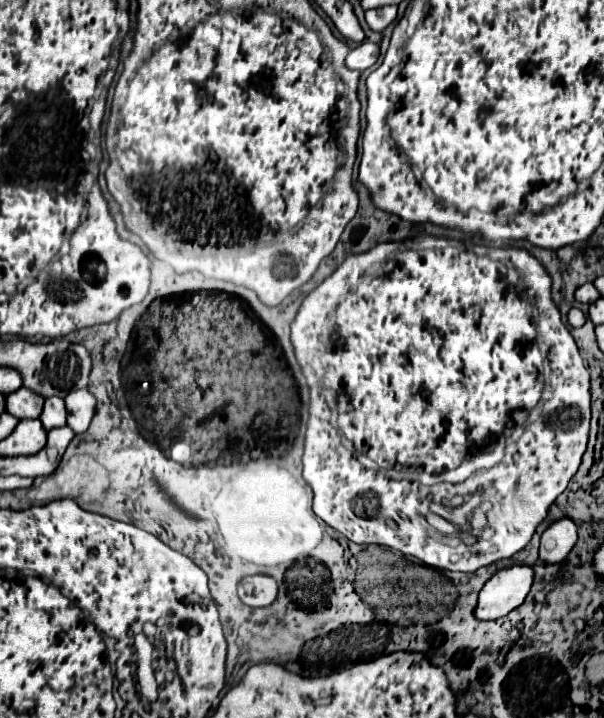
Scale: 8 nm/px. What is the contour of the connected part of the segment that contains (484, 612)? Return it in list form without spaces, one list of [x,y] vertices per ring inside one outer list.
[[[512,566],[510,570],[494,574],[478,596],[474,616],[478,620],[498,620],[520,606],[530,590],[534,572],[528,566]]]

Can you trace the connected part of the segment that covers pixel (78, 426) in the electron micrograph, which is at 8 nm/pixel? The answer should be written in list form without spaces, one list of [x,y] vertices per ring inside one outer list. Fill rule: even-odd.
[[[82,388],[82,390],[70,392],[64,398],[64,402],[66,402],[66,410],[68,410],[68,426],[76,434],[86,432],[86,428],[90,426],[90,420],[94,416],[96,398],[86,388]]]

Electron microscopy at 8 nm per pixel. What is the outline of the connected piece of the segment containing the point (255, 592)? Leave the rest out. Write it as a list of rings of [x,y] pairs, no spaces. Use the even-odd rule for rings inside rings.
[[[244,576],[238,582],[238,598],[252,608],[268,606],[276,598],[278,586],[270,576]]]

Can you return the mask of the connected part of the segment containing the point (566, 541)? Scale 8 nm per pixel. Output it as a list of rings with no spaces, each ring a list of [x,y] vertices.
[[[570,518],[556,520],[550,528],[544,530],[540,540],[540,562],[542,564],[560,564],[576,544],[576,524]]]

